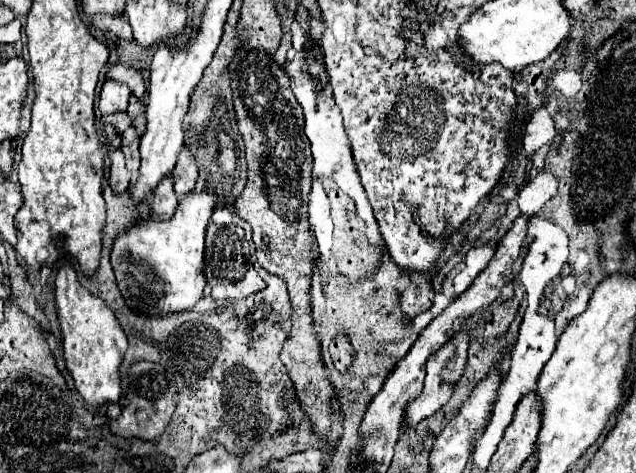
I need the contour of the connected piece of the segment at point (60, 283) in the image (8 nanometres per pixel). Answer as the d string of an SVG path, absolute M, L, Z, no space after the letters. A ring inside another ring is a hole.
M69 263L61 265L55 279L55 301L62 335L65 367L75 381L75 389L89 405L119 403L121 381L119 365L127 351L127 337L113 311L99 297L81 287L77 273Z

